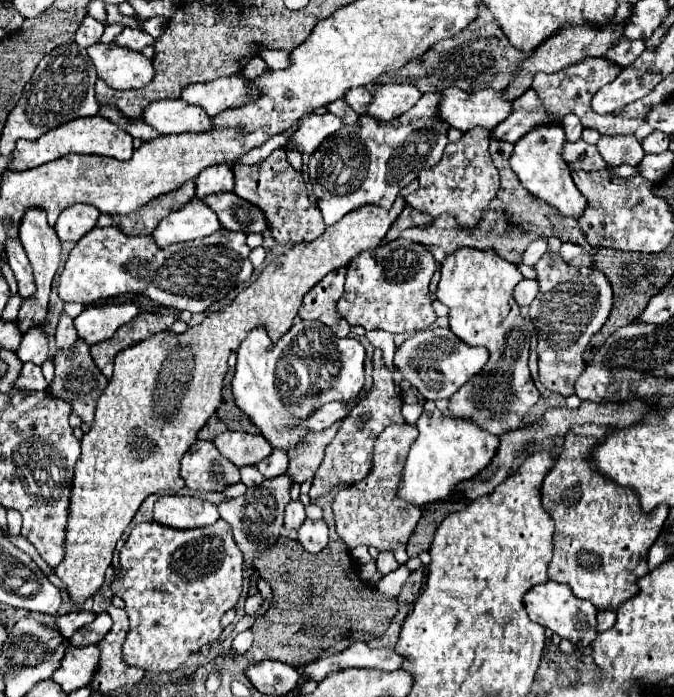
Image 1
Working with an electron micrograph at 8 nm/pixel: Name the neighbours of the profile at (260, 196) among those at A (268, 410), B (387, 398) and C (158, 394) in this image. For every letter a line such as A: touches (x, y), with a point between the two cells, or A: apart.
A: apart
B: apart
C: touches (313, 239)

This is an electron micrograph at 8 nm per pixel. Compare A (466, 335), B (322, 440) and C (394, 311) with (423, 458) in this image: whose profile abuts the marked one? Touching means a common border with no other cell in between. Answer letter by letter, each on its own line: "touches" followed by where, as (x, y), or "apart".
A: touches (475, 424)
B: apart
C: apart

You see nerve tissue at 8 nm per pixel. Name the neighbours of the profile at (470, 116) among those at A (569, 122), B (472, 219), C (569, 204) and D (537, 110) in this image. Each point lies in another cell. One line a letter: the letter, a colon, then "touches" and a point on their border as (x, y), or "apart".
A: apart
B: touches (478, 127)
C: apart
D: touches (505, 117)

